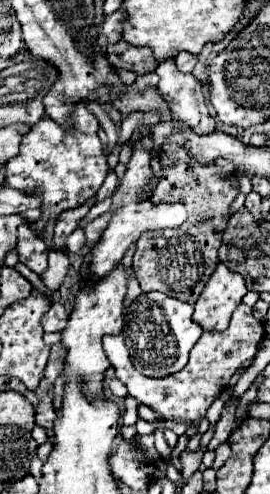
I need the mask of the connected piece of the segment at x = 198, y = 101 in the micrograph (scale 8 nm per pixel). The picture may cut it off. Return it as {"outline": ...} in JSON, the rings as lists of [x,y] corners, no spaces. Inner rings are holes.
{"outline":[[[173,59],[159,63],[155,69],[159,75],[159,93],[167,101],[171,113],[175,109],[175,119],[183,119],[191,127],[215,127],[213,117],[207,111],[201,83],[191,73],[181,73]]]}

